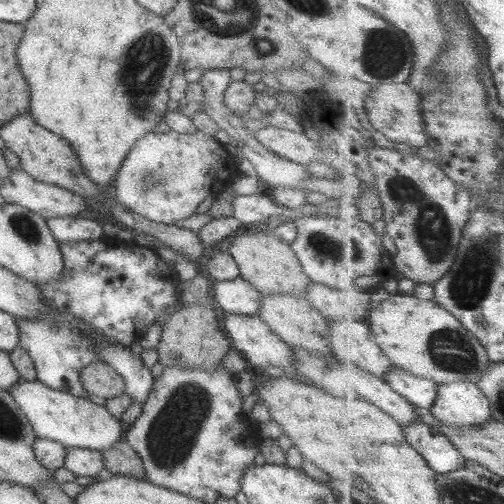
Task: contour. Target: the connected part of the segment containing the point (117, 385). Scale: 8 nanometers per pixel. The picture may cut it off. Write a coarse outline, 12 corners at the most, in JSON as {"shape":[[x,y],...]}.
{"shape":[[97,360],[79,371],[88,394],[104,399],[125,392],[125,383]]}

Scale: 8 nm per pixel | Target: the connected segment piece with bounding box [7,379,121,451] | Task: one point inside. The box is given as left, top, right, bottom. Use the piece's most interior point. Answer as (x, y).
(55, 415)

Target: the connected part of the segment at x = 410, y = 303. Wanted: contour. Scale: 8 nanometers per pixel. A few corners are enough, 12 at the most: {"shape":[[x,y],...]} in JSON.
{"shape":[[380,295],[366,322],[436,383],[481,380],[486,348],[434,299]]}

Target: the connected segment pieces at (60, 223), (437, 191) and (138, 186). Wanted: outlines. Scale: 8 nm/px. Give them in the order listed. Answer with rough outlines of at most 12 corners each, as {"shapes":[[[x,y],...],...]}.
{"shapes":[[[51,217],[46,225],[59,243],[104,238],[87,218]],[[421,151],[370,161],[395,270],[434,286],[471,193]],[[148,132],[111,195],[145,222],[175,224],[231,185],[229,147]]]}

